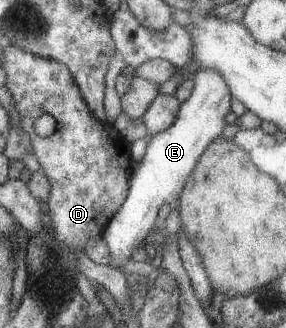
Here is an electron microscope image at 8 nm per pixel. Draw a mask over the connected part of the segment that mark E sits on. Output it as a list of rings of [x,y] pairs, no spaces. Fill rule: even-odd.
[[[202,68],[192,78],[195,85],[192,95],[181,103],[176,123],[166,131],[149,137],[146,154],[140,163],[134,165],[129,193],[106,226],[102,238],[109,248],[110,268],[121,270],[125,261],[132,260],[132,250],[142,245],[152,230],[157,230],[160,208],[165,204],[174,207],[198,158],[214,138],[222,135],[223,128],[227,126],[225,117],[231,111],[232,96],[224,78],[212,68]]]

